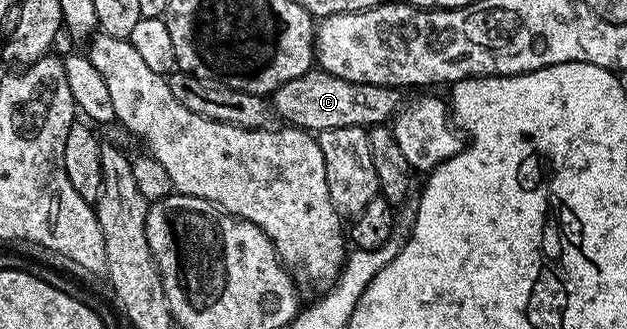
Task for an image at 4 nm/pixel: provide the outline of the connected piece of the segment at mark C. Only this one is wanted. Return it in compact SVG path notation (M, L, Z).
M314 68L295 80L287 80L271 95L271 110L281 117L282 123L297 126L300 130L320 132L327 128L371 127L388 123L403 105L402 91L396 86L380 86L379 84L355 84L351 80L343 80L339 76L331 76L331 72Z

